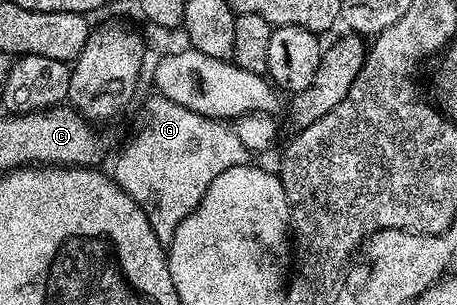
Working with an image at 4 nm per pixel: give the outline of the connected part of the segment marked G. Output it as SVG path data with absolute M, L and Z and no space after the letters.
M159 93L145 103L145 124L133 135L133 140L121 151L111 170L112 178L147 213L155 237L168 245L175 229L203 201L203 193L211 189L211 181L219 173L247 163L247 152L232 122L203 117L183 105L175 105Z

